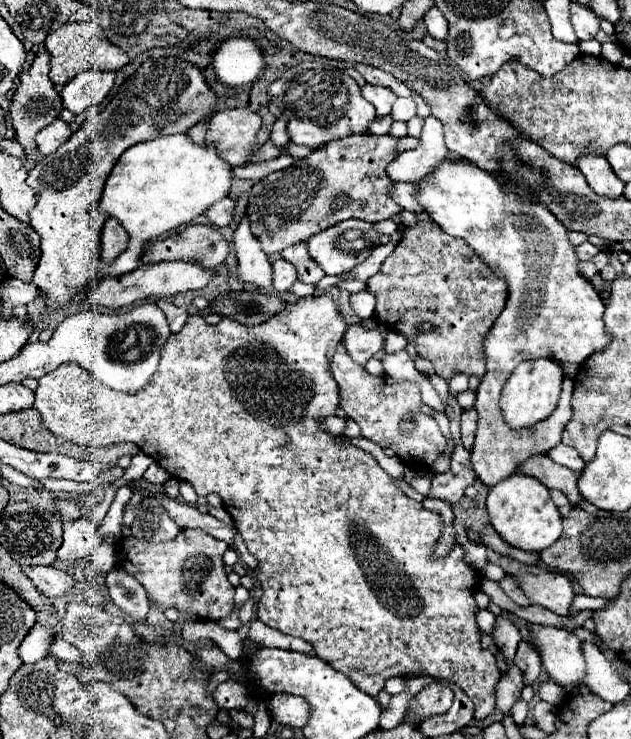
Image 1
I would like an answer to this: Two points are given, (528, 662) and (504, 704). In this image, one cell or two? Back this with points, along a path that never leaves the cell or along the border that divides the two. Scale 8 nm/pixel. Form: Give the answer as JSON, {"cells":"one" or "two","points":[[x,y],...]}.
{"cells":"two","points":[[514,661],[514,663],[519,667],[519,670],[521,670],[522,672],[524,686]]}

